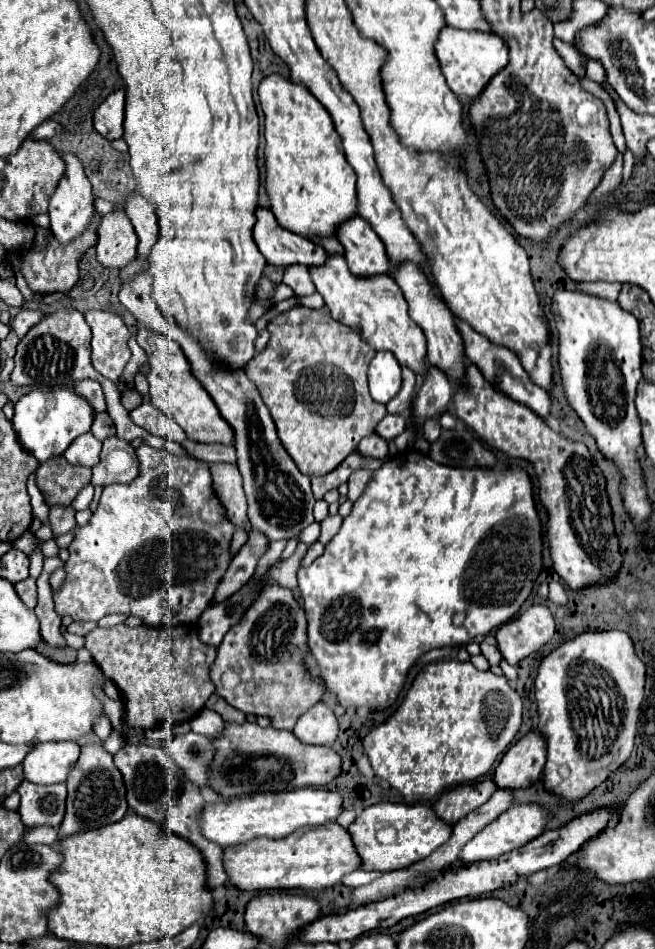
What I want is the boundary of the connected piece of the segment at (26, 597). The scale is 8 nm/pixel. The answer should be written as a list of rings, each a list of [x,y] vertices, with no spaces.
[[[33,577],[17,583],[15,585],[15,591],[19,593],[19,597],[27,605],[27,609],[35,609],[37,607],[37,585],[35,585],[35,579]]]

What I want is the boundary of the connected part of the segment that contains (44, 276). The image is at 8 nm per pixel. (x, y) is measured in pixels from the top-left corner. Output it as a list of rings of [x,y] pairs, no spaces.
[[[93,225],[89,229],[89,233],[83,233],[79,239],[73,241],[73,245],[59,245],[55,239],[49,241],[49,245],[41,251],[35,251],[35,249],[27,249],[25,251],[25,263],[23,263],[23,275],[25,275],[25,281],[29,285],[31,291],[37,291],[37,293],[65,293],[65,291],[71,291],[73,286],[76,286],[81,279],[79,263],[87,252],[89,247],[93,247],[97,243],[97,237],[95,237],[95,231],[93,231]]]

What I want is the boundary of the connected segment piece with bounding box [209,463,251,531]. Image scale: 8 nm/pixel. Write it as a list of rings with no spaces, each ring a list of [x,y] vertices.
[[[213,463],[209,465],[211,475],[213,475],[213,487],[217,491],[219,501],[227,507],[227,515],[229,519],[233,519],[233,523],[237,527],[247,527],[247,531],[251,531],[251,525],[247,521],[247,499],[243,493],[243,485],[241,485],[241,473],[237,469],[237,465],[231,463]]]

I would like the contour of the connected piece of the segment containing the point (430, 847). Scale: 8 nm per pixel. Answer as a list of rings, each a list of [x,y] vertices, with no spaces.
[[[383,801],[367,807],[353,825],[349,825],[349,833],[353,843],[363,859],[363,869],[367,871],[397,871],[407,869],[409,865],[429,857],[437,847],[449,841],[453,831],[453,823],[441,821],[431,807],[427,805],[403,805]]]

